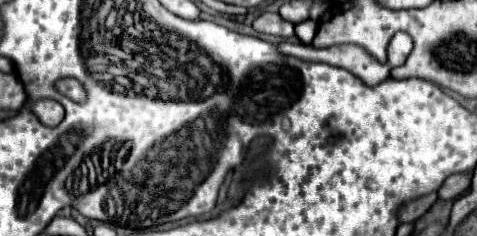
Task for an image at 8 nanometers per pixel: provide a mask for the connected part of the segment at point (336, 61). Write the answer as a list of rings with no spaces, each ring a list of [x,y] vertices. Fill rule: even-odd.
[[[280,42],[276,48],[286,56],[296,56],[300,60],[312,60],[312,62],[326,62],[336,68],[344,68],[356,78],[360,78],[366,86],[376,86],[382,80],[390,76],[390,66],[380,64],[376,58],[372,58],[364,48],[354,44],[340,44],[330,48],[314,48],[306,44],[292,44],[292,42]]]

